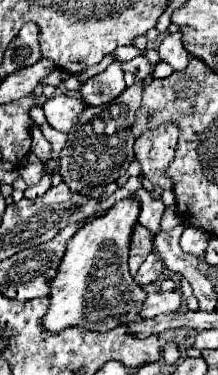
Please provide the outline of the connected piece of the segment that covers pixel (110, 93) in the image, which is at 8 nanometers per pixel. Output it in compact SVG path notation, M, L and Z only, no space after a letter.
M119 63L109 65L103 73L87 79L81 87L81 99L87 105L103 105L115 99L125 87L123 81L123 69Z

